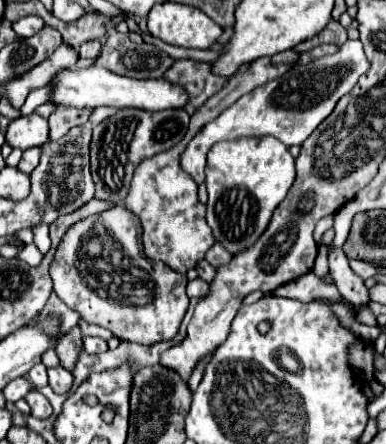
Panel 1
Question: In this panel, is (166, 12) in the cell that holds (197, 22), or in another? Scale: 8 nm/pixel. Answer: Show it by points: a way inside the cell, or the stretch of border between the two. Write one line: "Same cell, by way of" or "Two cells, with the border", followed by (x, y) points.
Same cell, by way of (171, 10)

